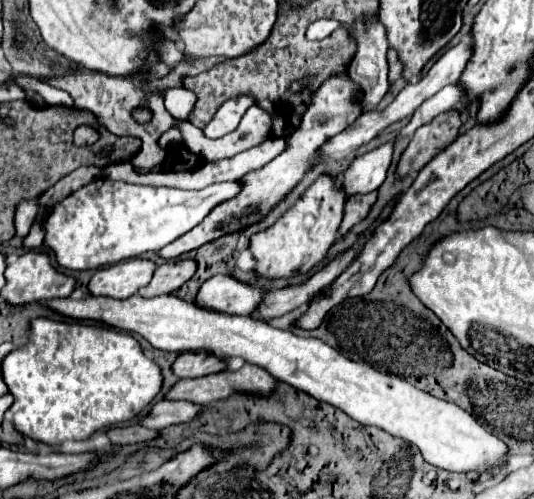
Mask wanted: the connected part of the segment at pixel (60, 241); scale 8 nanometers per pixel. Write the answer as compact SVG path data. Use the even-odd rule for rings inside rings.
M98 177L52 209L44 221L44 243L56 253L58 263L66 269L98 269L122 259L140 257L146 251L160 251L164 245L188 233L216 205L232 199L238 191L240 181L222 181L200 191L184 191Z

